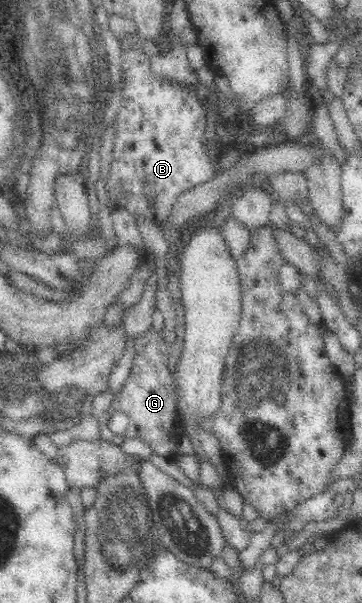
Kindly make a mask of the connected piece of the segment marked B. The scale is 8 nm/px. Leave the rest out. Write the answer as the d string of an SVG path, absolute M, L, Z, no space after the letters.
M140 49L121 53L125 87L121 93L121 108L115 118L116 139L114 139L111 168L105 189L109 197L117 202L120 197L118 187L122 185L122 191L131 193L127 211L131 214L139 213L144 219L152 219L158 223L169 219L180 195L210 181L216 176L218 167L216 160L208 154L204 143L207 112L202 102L192 96L186 87L158 78L152 72L150 58Z

